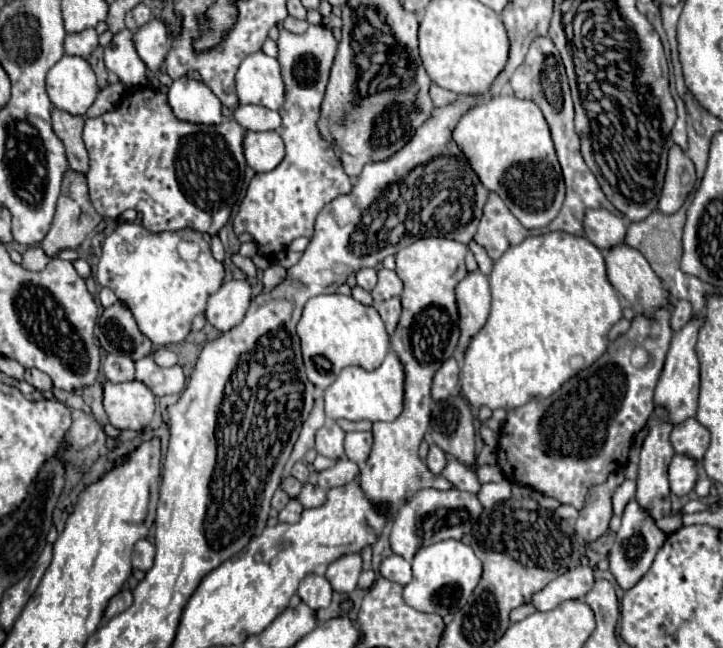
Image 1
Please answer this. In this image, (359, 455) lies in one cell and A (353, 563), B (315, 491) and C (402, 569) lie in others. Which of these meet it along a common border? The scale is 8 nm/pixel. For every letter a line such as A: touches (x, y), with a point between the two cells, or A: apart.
A: apart
B: apart
C: apart

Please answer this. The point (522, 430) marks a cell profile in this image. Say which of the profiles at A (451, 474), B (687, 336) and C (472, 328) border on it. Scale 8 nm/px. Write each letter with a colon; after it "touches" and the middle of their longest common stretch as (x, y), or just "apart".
A: apart
B: touches (662, 369)
C: apart

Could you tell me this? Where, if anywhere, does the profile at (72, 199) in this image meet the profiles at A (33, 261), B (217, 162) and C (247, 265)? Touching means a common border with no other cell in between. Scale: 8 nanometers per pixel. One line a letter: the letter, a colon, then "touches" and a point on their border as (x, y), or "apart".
A: touches (43, 251)
B: touches (90, 201)
C: apart

